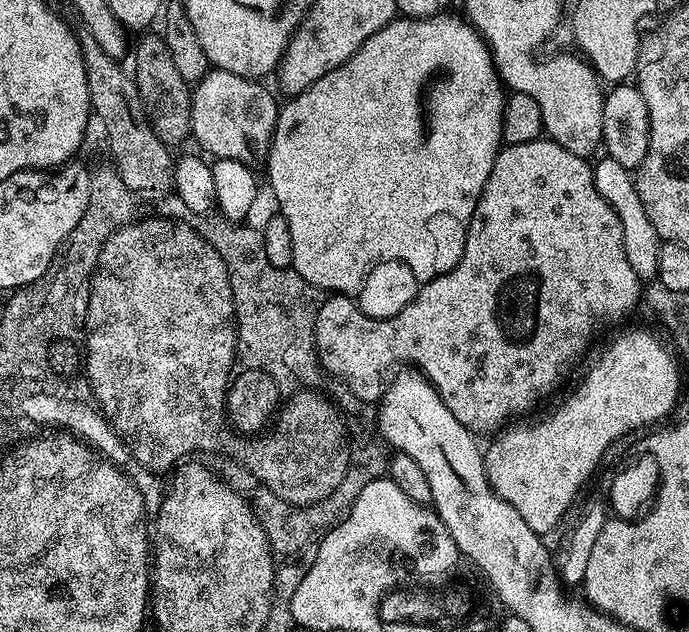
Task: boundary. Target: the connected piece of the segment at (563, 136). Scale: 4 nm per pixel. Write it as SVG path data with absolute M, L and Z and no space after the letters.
M560 54L549 60L537 59L534 67L519 81L518 88L538 102L545 122L556 120L554 138L558 144L572 154L588 158L602 142L604 88L592 66L583 57L576 56Z

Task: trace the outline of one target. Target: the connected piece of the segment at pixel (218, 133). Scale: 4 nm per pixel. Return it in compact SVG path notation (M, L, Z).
M212 68L196 81L190 110L191 139L197 140L209 157L237 160L249 166L263 165L267 161L278 103L262 85L260 80L247 80L245 76L230 74L221 68Z

